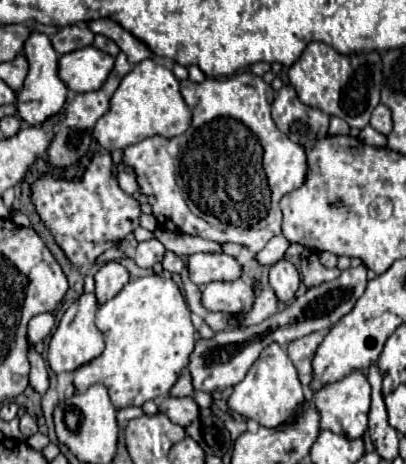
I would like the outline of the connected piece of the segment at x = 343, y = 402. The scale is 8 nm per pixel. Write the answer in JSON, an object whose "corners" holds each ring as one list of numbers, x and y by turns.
{"corners":[[352,372,348,374,344,380,334,382,324,386,322,390,312,394,312,400,322,416,320,420,320,428,322,430,330,430,342,436,350,436,350,440,354,438,362,438,368,430,368,412,370,412,370,384,366,380,364,372]]}

